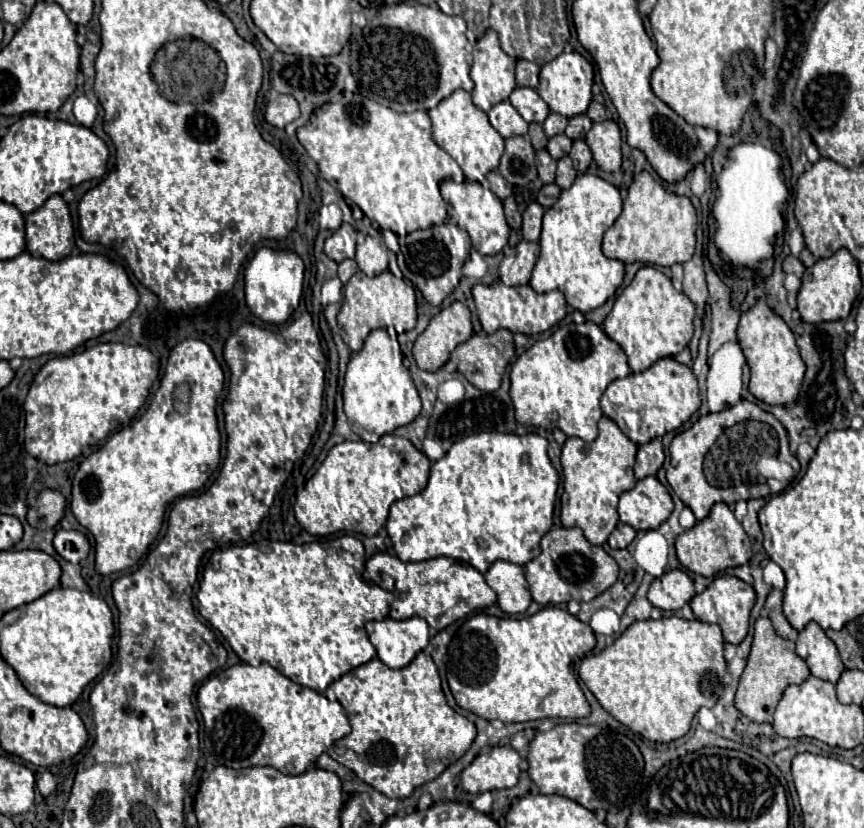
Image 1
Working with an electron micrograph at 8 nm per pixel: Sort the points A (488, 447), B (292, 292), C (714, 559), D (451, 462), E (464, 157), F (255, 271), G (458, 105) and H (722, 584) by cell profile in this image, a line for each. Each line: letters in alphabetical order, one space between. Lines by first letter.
A D
B F
C
E G
H

